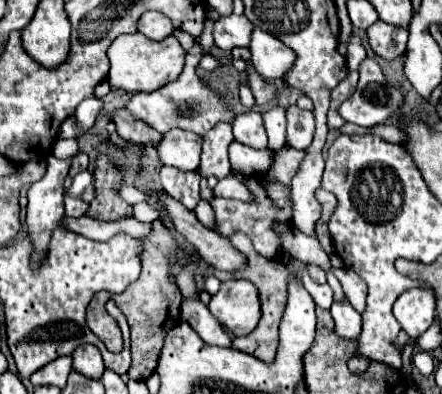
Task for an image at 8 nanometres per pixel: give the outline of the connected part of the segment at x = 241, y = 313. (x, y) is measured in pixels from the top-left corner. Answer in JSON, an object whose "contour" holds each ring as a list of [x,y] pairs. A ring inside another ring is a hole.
{"contour":[[[227,280],[207,308],[233,336],[247,336],[261,318],[259,290],[249,280]]]}

